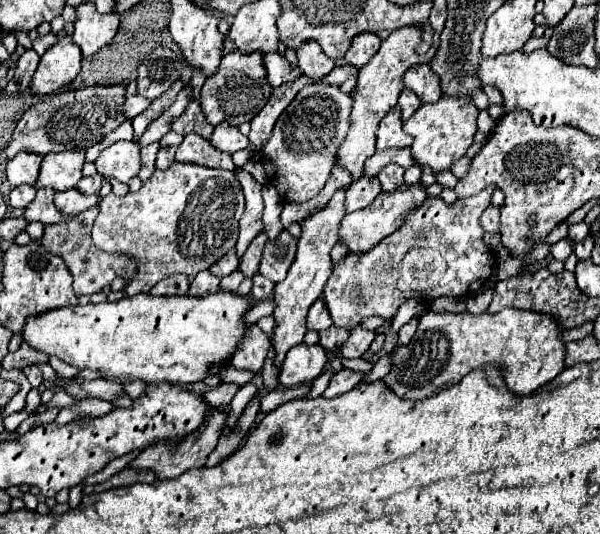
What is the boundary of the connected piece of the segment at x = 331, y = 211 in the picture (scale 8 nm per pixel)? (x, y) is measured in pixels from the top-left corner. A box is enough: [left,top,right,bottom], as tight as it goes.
[274,190,346,364]

